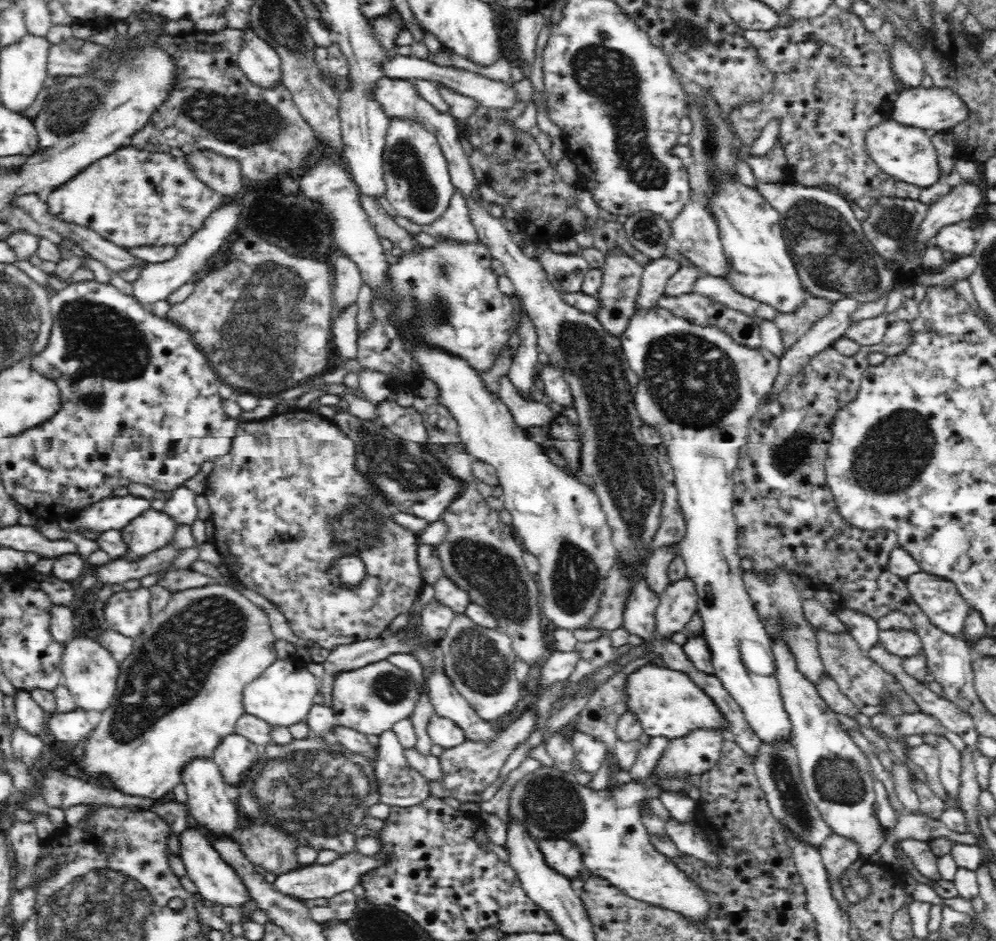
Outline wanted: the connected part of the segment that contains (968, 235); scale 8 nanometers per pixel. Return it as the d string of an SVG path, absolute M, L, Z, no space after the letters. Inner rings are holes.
M962 223L949 224L940 229L940 232L936 234L933 242L941 249L951 252L954 257L973 256L973 252L977 247L976 230L971 229L969 226L965 226Z

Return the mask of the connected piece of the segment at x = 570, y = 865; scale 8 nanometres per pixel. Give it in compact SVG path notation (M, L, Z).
M549 837L538 841L538 847L554 871L570 880L583 874L582 849L576 843L568 839Z

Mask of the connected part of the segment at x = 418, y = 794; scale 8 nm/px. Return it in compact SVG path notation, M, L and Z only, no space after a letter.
M390 728L385 733L379 734L375 739L379 755L372 763L374 764L374 772L379 786L379 801L396 807L410 807L423 802L423 799L431 794L430 787L425 783L424 776L406 762L406 757L402 753L403 746L396 737L396 732Z

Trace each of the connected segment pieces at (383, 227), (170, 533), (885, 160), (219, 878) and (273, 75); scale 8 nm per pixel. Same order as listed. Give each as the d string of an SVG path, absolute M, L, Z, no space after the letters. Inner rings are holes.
M359 190L360 205L364 208L364 213L368 217L368 223L374 227L374 232L382 239L388 239L396 244L401 250L410 250L411 247L419 246L408 231L398 225L394 218L379 203L379 199L369 194L364 194Z
M148 508L120 530L122 541L126 544L126 552L120 558L137 561L166 546L174 538L178 525L164 510Z
M892 119L884 120L866 134L866 144L874 162L897 181L927 187L938 182L942 174L936 147L922 128L904 126Z
M197 825L194 828L186 828L180 834L180 858L186 866L188 878L198 887L198 894L204 899L215 902L219 906L242 907L250 896L247 887L242 883L240 876L236 874L233 867L218 853L217 848L208 840L207 834Z
M248 26L238 56L238 64L254 85L271 89L282 85L281 60L278 53Z

